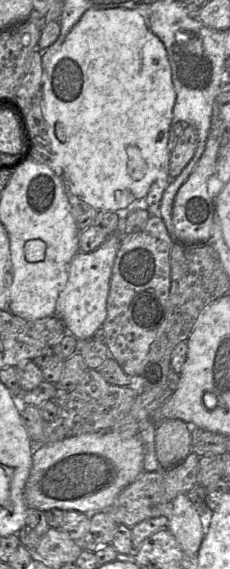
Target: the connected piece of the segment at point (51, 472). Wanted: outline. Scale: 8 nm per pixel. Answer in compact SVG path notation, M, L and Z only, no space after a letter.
M111 430L39 444L32 458L25 500L29 508L44 512L52 508L88 515L104 511L144 471L144 446L140 437L122 438Z

